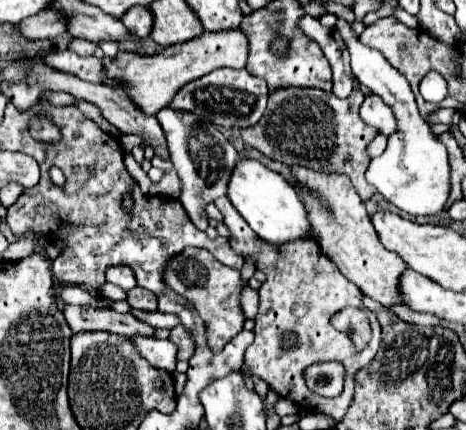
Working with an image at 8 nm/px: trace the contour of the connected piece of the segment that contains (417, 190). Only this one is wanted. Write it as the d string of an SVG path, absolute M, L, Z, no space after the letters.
M337 17L335 29L339 31L341 39L347 45L347 51L351 55L351 71L355 79L369 87L373 93L377 93L395 113L397 117L397 133L389 137L387 149L381 157L371 159L371 165L367 169L367 181L377 187L377 191L395 207L409 215L437 215L443 211L443 205L449 197L449 163L447 163L447 149L441 141L437 141L437 135L431 133L431 125L423 121L419 115L419 109L415 105L413 91L405 77L393 69L385 57L365 47L359 41L359 35L353 31L353 23Z

